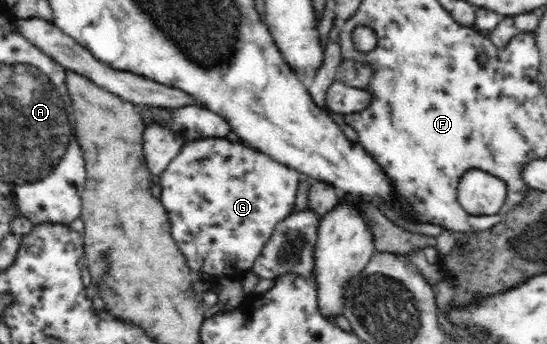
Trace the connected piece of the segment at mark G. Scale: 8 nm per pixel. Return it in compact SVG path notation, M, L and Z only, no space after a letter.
M201 137L185 142L179 154L159 176L159 200L167 211L175 244L185 255L195 279L202 280L201 274L215 278L233 276L251 268L277 223L291 214L301 175L294 168L278 163L273 157L243 142L232 142L225 137Z

